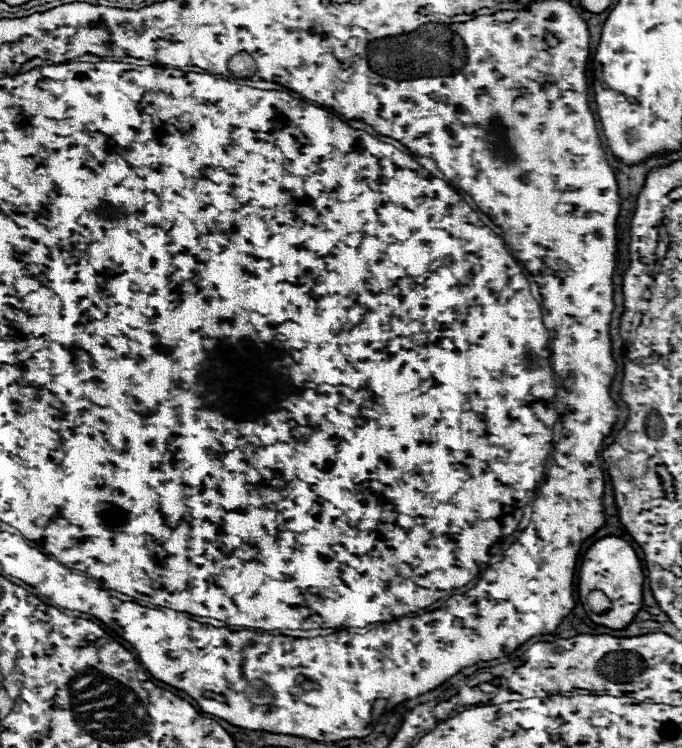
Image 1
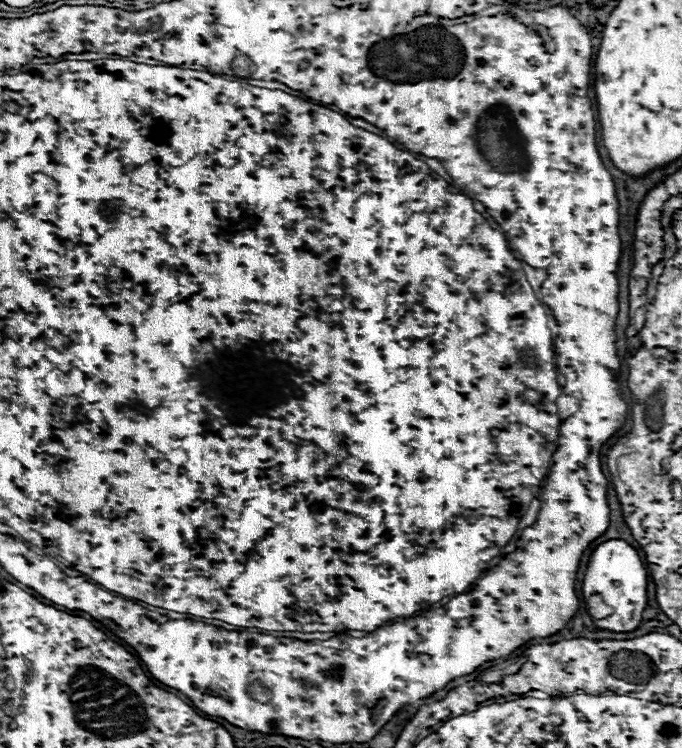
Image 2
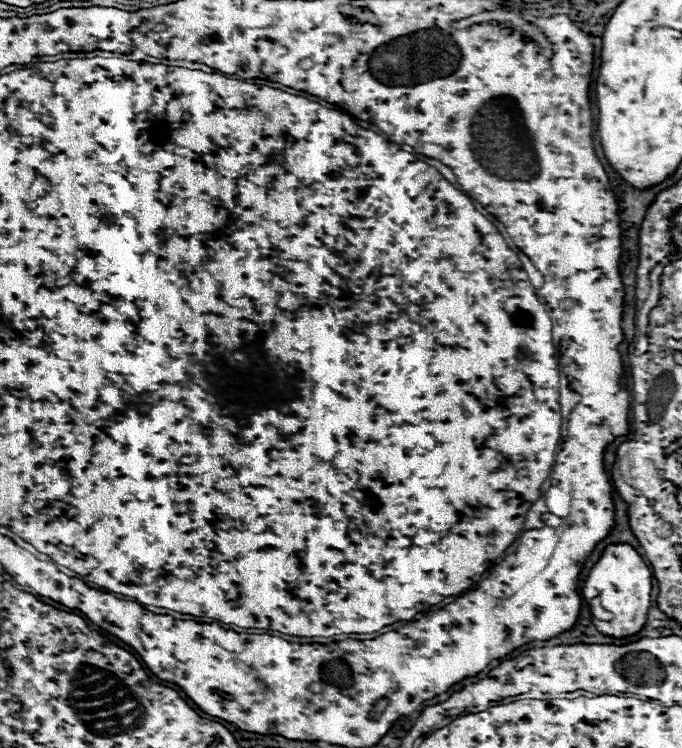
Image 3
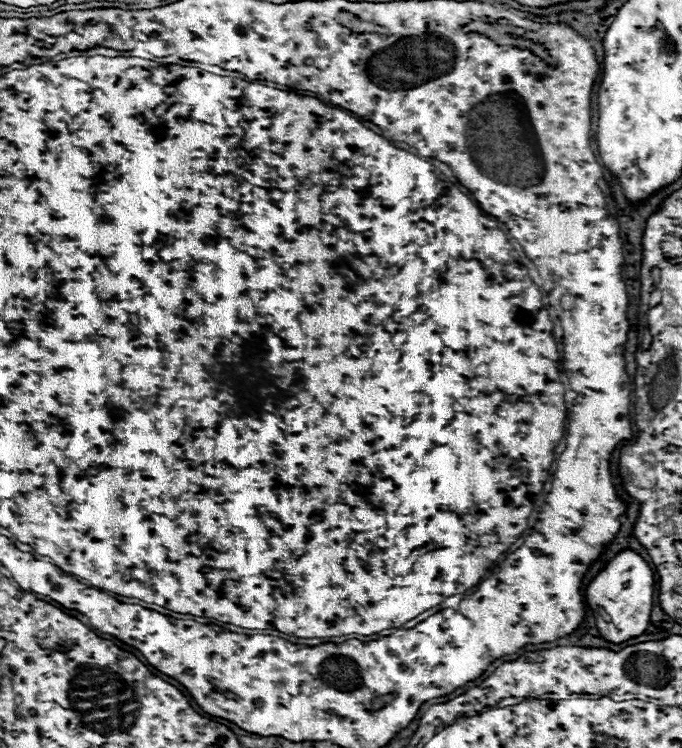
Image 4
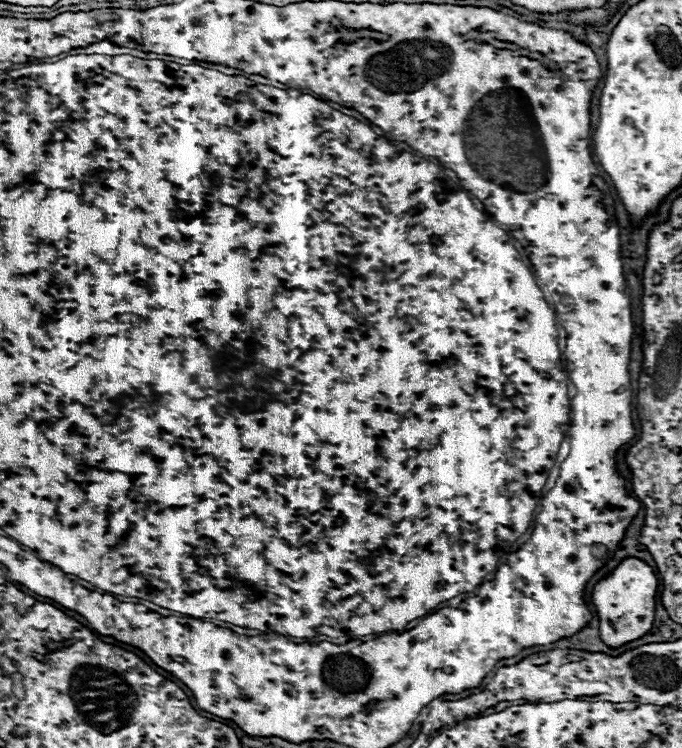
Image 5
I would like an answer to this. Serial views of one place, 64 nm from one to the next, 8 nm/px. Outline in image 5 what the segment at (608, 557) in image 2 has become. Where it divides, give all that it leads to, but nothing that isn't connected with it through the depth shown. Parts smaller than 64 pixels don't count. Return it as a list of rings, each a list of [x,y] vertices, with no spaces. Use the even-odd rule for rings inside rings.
[[[626,558],[610,576],[594,586],[592,604],[600,618],[600,638],[608,648],[620,648],[650,632],[656,610],[656,592],[658,578],[654,570],[638,558]]]

